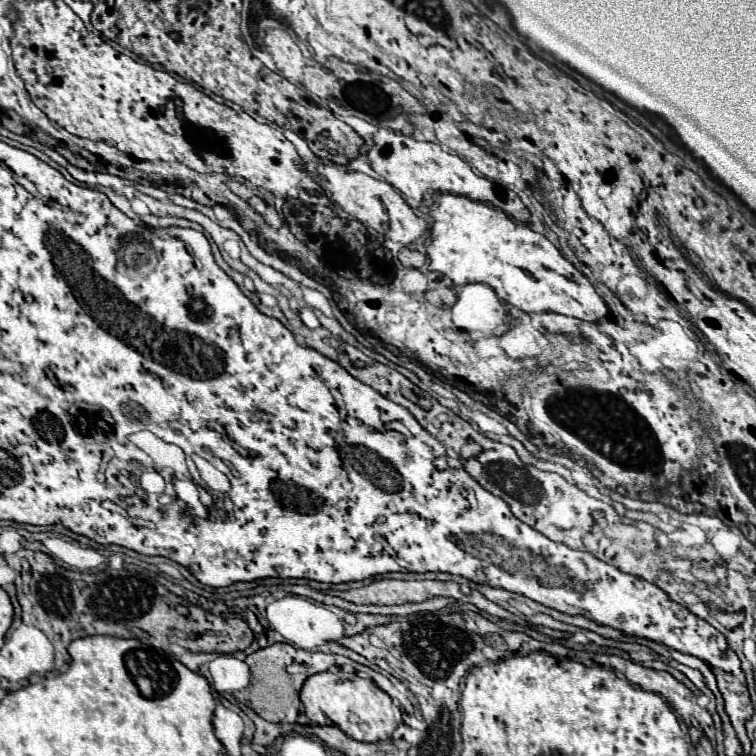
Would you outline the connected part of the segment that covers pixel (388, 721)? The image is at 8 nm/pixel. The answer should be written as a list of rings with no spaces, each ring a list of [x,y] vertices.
[[[319,672],[305,680],[301,688],[301,702],[311,722],[323,726],[333,724],[357,742],[379,742],[391,738],[399,724],[399,710],[391,696],[383,692],[371,678],[355,678],[353,682],[341,682],[339,674]]]

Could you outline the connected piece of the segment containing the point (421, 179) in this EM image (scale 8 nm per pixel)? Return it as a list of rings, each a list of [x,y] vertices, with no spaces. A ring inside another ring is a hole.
[[[379,128],[373,138],[373,146],[369,146],[365,156],[367,156],[369,166],[385,182],[389,182],[391,186],[395,186],[399,192],[403,192],[407,198],[411,198],[415,202],[421,202],[423,194],[429,194],[429,192],[461,194],[471,200],[481,200],[481,202],[493,204],[495,208],[513,216],[517,222],[527,222],[529,212],[515,192],[501,188],[487,178],[477,176],[465,160],[441,150],[441,146],[435,142],[419,142],[401,132],[393,132],[389,128]]]

